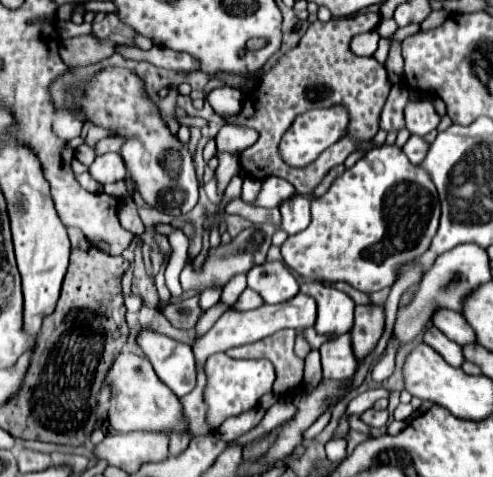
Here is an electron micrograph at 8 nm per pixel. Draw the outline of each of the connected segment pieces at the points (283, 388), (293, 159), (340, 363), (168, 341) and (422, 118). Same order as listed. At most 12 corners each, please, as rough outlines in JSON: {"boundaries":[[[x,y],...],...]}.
{"boundaries":[[[295,329],[233,347],[239,359],[269,359],[273,393],[285,397],[303,385],[305,361],[293,349]],[[341,107],[311,109],[281,139],[293,167],[307,165],[347,131]],[[351,333],[321,345],[323,381],[351,379],[359,367]],[[143,329],[157,377],[183,397],[195,387],[191,345]],[[427,99],[405,107],[407,129],[427,135],[439,125],[439,115]]]}

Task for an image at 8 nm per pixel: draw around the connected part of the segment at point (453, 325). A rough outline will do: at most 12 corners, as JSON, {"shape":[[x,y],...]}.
{"shape":[[441,309],[433,325],[459,345],[477,343],[461,313]]}

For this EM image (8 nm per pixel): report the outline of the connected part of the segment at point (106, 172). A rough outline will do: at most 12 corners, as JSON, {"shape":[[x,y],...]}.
{"shape":[[119,153],[95,157],[89,173],[101,185],[127,177]]}

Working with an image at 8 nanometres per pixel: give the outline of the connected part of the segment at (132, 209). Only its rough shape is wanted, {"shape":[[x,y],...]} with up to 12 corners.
{"shape":[[133,199],[119,205],[123,229],[137,237],[145,233],[145,225],[137,215]]}

